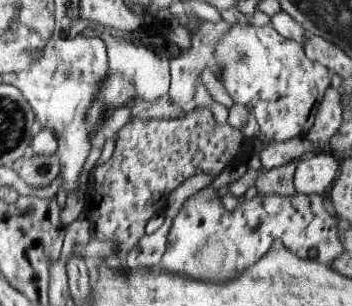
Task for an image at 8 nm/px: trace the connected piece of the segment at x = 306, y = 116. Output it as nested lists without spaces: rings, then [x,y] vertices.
[[[232,23],[217,43],[211,60],[219,80],[234,103],[250,108],[261,136],[270,141],[301,137],[312,128],[314,114],[330,88],[329,70],[305,55],[304,45],[282,37],[269,24],[263,27]]]

